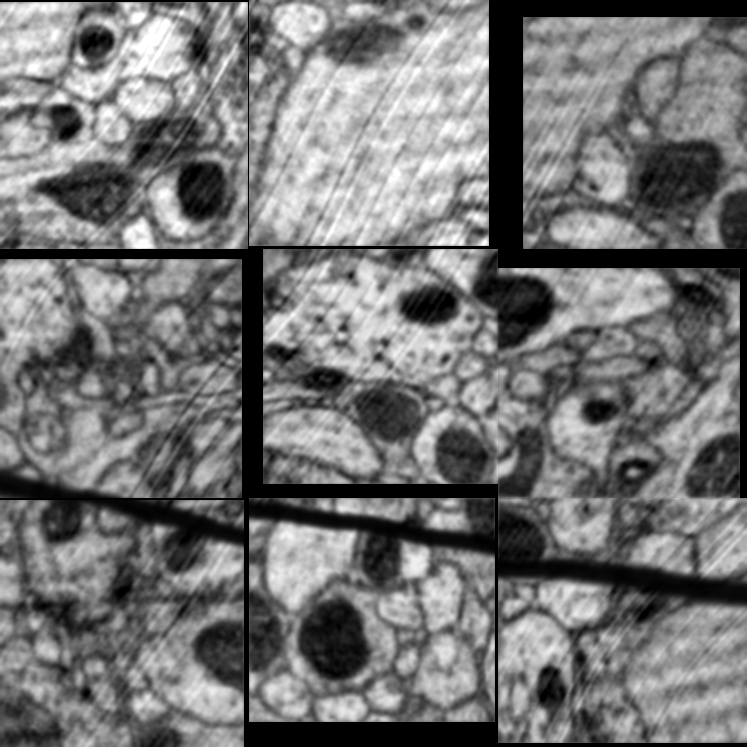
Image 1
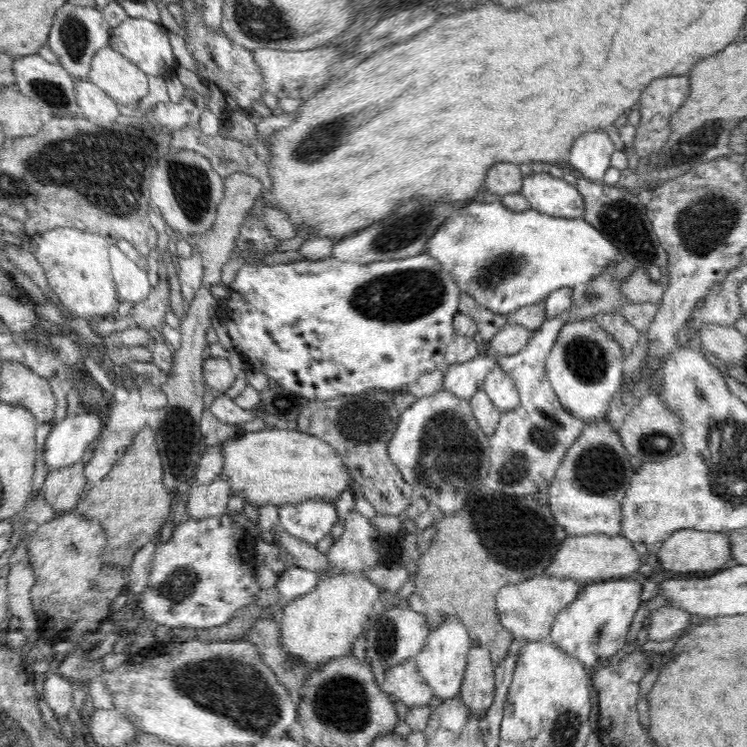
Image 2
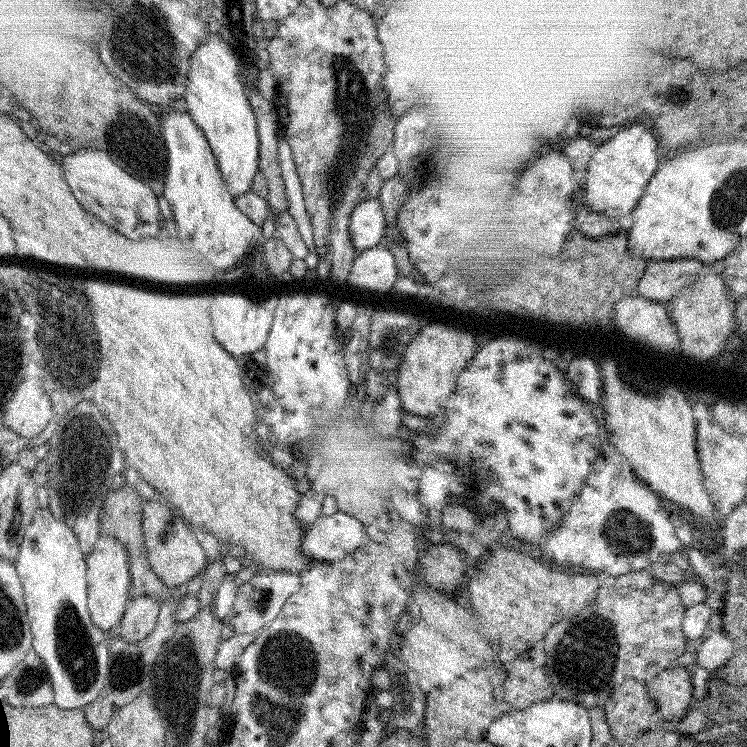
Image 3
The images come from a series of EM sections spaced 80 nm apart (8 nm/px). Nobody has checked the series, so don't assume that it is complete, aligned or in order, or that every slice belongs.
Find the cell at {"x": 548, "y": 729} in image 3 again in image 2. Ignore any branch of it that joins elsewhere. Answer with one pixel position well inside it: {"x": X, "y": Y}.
{"x": 68, "y": 442}

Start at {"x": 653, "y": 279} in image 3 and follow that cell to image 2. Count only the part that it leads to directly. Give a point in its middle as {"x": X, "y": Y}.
{"x": 479, "y": 690}

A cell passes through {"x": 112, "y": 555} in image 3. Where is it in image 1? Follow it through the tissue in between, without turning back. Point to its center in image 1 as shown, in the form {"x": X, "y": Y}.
{"x": 142, "y": 100}

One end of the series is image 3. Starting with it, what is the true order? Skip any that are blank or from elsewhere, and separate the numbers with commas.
3, 1, 2

